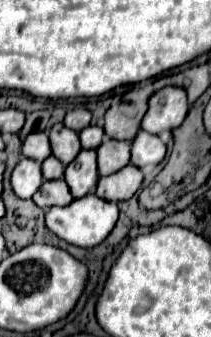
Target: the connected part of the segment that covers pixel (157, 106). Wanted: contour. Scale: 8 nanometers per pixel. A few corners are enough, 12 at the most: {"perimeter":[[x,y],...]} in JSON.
{"perimeter":[[179,86],[149,96],[141,128],[177,128],[189,102]]}

